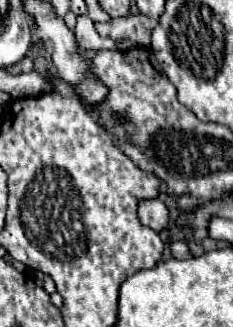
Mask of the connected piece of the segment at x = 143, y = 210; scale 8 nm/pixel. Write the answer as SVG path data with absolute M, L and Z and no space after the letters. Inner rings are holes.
M159 198L141 202L139 204L139 220L141 220L143 226L147 226L147 228L151 228L155 232L161 232L169 222L167 206Z

